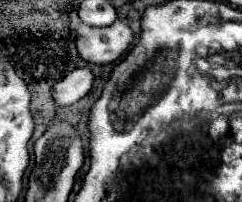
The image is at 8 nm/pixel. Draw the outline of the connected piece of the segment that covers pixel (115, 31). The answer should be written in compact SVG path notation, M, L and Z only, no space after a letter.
M117 19L109 27L77 27L77 49L81 59L87 63L115 63L129 51L131 45L133 31L123 19Z

